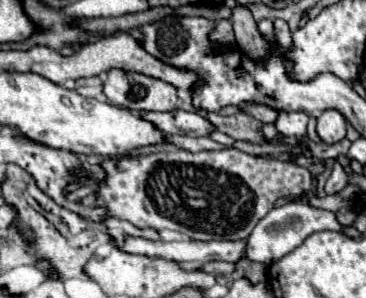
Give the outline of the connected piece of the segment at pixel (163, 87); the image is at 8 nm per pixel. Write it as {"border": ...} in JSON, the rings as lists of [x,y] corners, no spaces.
{"border":[[[108,70],[104,78],[104,94],[116,106],[128,110],[170,112],[178,104],[176,88],[164,80],[126,70]]]}

